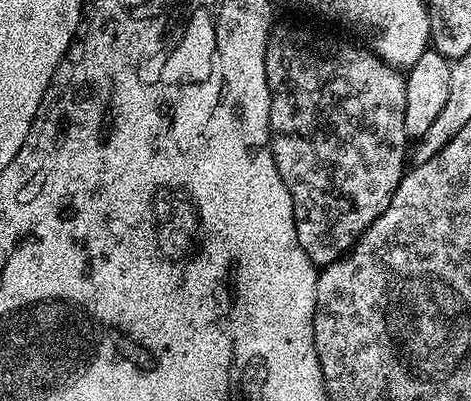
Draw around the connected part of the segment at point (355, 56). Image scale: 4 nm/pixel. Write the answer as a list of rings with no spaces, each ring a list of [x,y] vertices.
[[[273,25],[272,35],[268,37],[268,140],[274,164],[290,192],[298,244],[302,244],[302,252],[306,252],[317,268],[337,262],[355,246],[366,228],[370,228],[377,216],[386,212],[406,173],[404,158],[406,162],[410,139],[406,132],[405,75],[397,67],[385,65],[371,49],[363,49],[319,38],[296,26]]]

